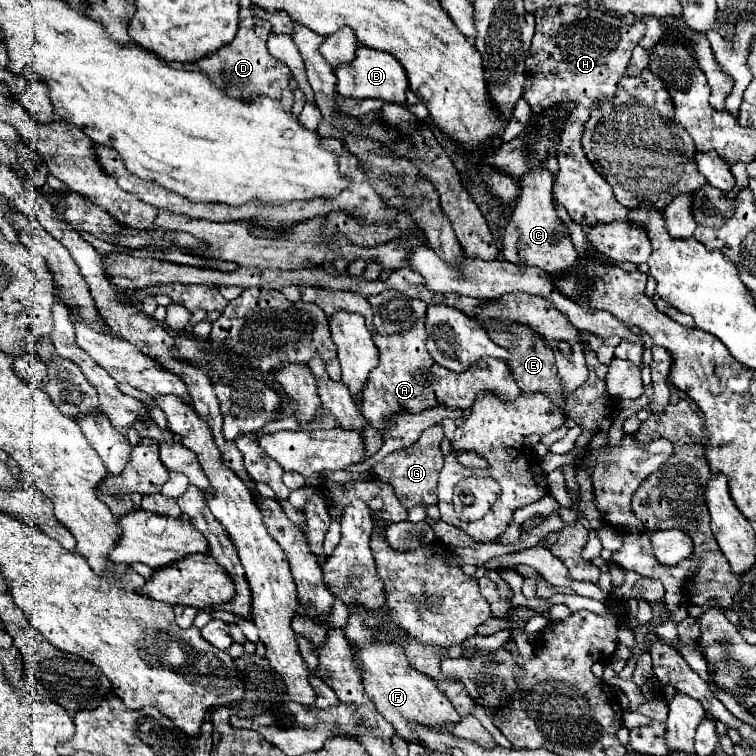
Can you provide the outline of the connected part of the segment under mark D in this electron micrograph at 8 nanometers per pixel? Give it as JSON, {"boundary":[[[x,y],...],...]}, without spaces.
{"boundary":[[[256,16],[240,20],[240,28],[236,32],[236,38],[220,48],[216,56],[204,56],[196,62],[198,70],[202,70],[224,94],[232,98],[244,98],[244,100],[254,100],[258,96],[268,96],[268,98],[278,98],[282,108],[290,112],[294,96],[290,86],[292,72],[284,62],[274,60],[268,50],[266,50],[266,40],[272,34],[272,28],[268,28],[268,22]]]}

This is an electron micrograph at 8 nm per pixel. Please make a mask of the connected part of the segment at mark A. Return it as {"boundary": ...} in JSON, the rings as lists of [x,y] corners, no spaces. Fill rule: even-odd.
{"boundary":[[[420,320],[420,324],[414,324],[408,332],[396,332],[392,336],[374,334],[374,344],[380,352],[380,362],[368,374],[368,380],[364,384],[362,414],[380,432],[384,428],[384,416],[390,416],[394,412],[422,412],[434,406],[470,408],[476,394],[482,390],[490,390],[502,400],[514,400],[520,394],[520,388],[516,388],[516,380],[502,360],[492,358],[486,368],[478,368],[474,364],[468,372],[462,374],[438,366],[426,350],[424,320]]]}

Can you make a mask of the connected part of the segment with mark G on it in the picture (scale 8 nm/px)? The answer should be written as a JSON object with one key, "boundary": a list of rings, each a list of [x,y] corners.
{"boundary":[[[436,424],[428,430],[422,432],[422,436],[418,438],[416,444],[412,444],[410,448],[398,450],[388,454],[382,462],[378,462],[372,472],[378,476],[380,482],[392,484],[396,496],[402,500],[402,504],[406,508],[412,508],[416,504],[434,504],[438,502],[436,498],[436,484],[438,484],[438,472],[442,470],[444,464],[444,454],[440,450],[440,440],[444,437],[444,431],[441,424]]]}

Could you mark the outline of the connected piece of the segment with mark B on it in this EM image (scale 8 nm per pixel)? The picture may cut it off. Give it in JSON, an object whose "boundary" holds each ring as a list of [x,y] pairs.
{"boundary":[[[360,46],[356,50],[356,60],[352,64],[336,68],[334,74],[338,78],[338,82],[336,82],[338,94],[342,94],[346,98],[380,98],[384,102],[406,104],[408,76],[402,70],[402,64],[388,52],[370,50],[366,46]]]}

